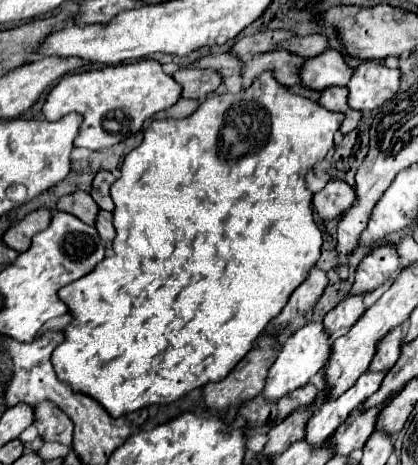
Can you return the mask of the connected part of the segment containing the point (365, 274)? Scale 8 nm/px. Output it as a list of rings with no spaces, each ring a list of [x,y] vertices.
[[[394,246],[374,248],[358,266],[356,280],[350,294],[366,294],[380,288],[388,278],[392,278],[400,268],[400,258]]]

